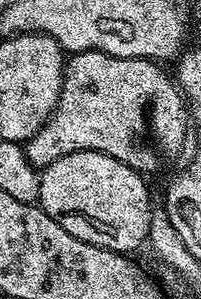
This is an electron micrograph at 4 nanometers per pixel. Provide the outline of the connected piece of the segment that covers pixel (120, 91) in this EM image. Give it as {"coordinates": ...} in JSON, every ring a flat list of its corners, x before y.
{"coordinates":[[77,52,66,61,63,69,63,89,61,98,53,110,53,114,33,134,31,140,26,141,27,157,34,168,40,170,49,167,57,158,65,158,65,154,78,152,104,152,117,162,125,162,133,171,148,174,155,168,154,151,139,152,139,135,146,133,149,128,149,117,146,113,149,102,151,84,164,80,168,73,154,60,138,60,137,58,121,58,110,56,104,52]]}

